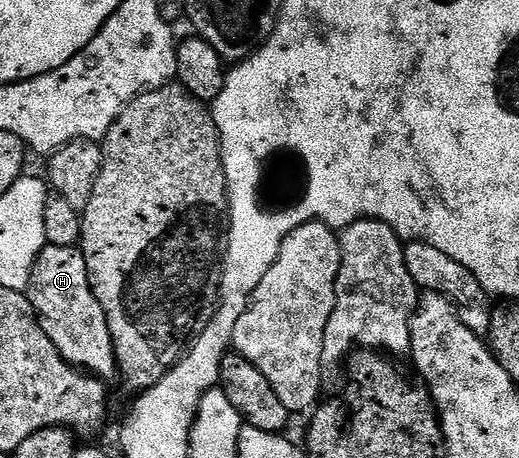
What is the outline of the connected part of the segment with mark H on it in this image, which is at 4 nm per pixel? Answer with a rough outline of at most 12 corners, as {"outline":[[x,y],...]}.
{"outline":[[46,244],[27,295],[68,364],[118,375],[80,247]]}

